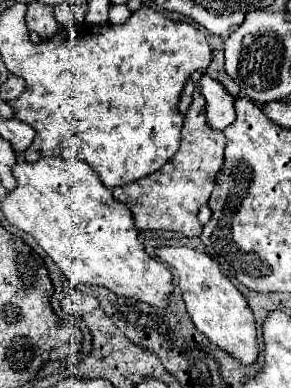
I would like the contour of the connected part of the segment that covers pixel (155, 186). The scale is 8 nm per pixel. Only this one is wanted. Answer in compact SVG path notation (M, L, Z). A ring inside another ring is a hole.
M199 91L193 93L193 103L185 115L181 131L181 147L173 159L161 167L157 173L147 175L145 179L133 181L123 187L113 189L113 197L123 201L135 219L137 229L165 229L179 231L185 237L199 237L201 223L197 221L197 211L209 201L209 195L215 187L215 175L223 167L223 149L225 135L213 131L205 123L205 99Z

